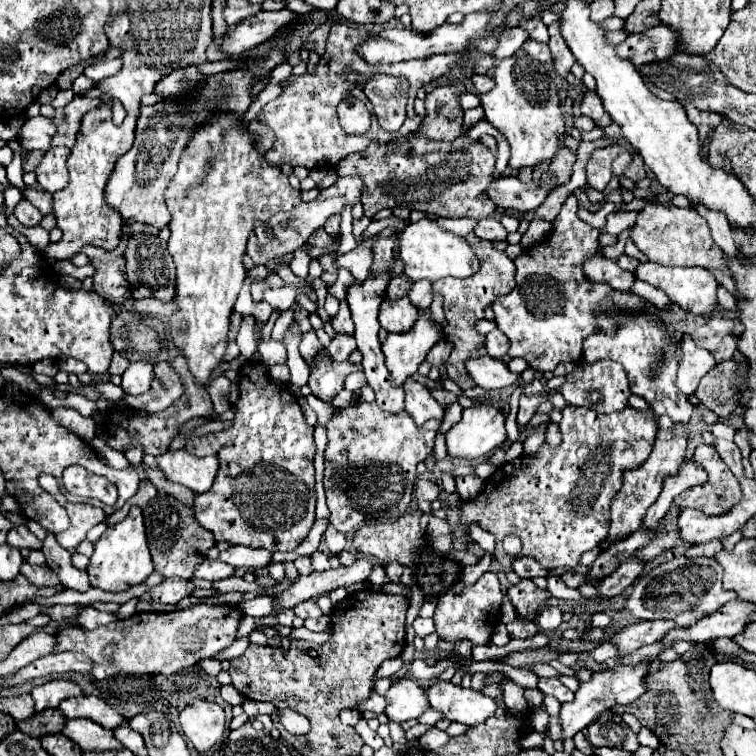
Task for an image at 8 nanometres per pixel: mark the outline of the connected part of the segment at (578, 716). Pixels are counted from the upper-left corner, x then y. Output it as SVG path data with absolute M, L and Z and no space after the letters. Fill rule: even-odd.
M642 661L636 667L616 667L612 671L602 671L592 675L588 683L580 683L580 689L576 691L576 697L572 703L562 703L560 709L560 725L564 739L574 737L578 731L588 727L594 719L598 719L602 713L612 709L614 705L630 705L644 693L644 677L646 677L648 661Z

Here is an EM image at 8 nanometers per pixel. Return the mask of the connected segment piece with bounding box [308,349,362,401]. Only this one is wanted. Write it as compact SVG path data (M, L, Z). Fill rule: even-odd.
M320 349L310 367L312 371L308 385L312 393L322 401L332 401L334 395L344 389L344 379L354 371L362 371L362 363L352 363L350 359L342 363L330 363L330 355L326 355L326 349Z

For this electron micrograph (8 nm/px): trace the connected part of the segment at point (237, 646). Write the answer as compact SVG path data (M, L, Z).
M248 637L246 639L236 639L226 651L220 651L216 655L216 659L220 659L220 661L224 661L224 659L236 659L236 657L240 657L246 651L246 647L248 647Z

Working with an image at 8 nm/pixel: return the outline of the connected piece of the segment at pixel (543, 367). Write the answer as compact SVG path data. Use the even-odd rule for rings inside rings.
M570 195L572 203L564 203L558 217L552 223L552 231L546 237L546 247L526 247L532 251L522 251L516 263L516 287L512 293L498 297L492 303L496 315L496 325L510 339L508 357L522 357L528 361L528 367L534 371L554 371L560 361L578 361L582 357L582 341L602 327L608 335L614 335L614 321L608 317L596 317L596 309L638 309L644 299L630 293L620 293L608 285L594 285L582 275L582 259L594 255L600 249L598 235L610 233L619 235L632 226L637 218L637 211L612 212L607 216L603 229L594 229L578 219L576 195Z

